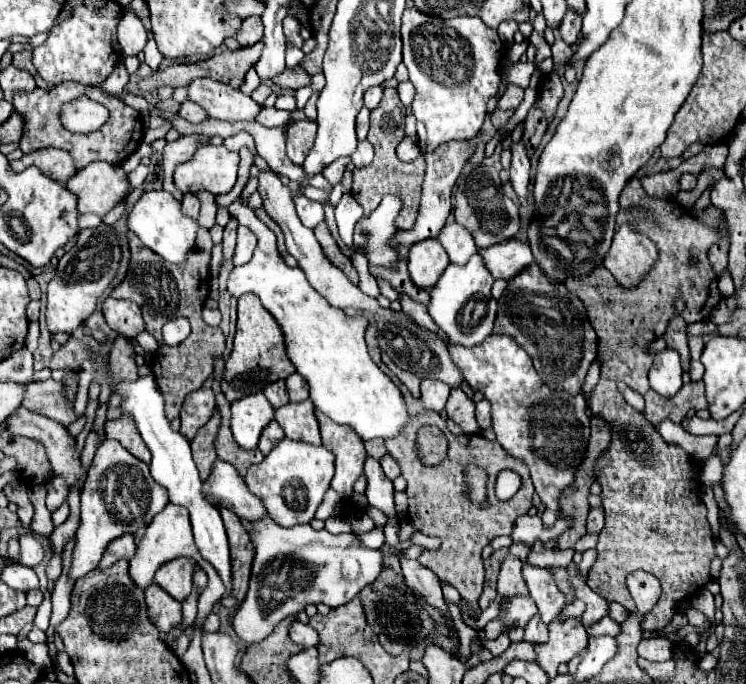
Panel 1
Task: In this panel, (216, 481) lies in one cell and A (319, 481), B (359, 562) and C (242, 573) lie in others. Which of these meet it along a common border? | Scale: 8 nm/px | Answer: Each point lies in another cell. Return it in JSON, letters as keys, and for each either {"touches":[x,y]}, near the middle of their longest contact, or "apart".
{"A":{"touches":[255,495]},"B":{"touches":[259,519]},"C":{"touches":[230,510]}}

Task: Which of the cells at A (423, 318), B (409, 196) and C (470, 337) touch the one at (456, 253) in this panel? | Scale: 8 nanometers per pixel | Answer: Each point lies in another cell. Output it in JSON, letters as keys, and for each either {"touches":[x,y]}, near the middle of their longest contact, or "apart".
{"A":"apart","B":"apart","C":{"touches":[465,263]}}

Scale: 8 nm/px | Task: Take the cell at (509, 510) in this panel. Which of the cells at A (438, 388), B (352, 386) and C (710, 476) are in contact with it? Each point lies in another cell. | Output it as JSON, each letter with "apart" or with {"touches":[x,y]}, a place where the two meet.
{"A":{"touches":[426,408]},"B":{"touches":[390,380]},"C":"apart"}

